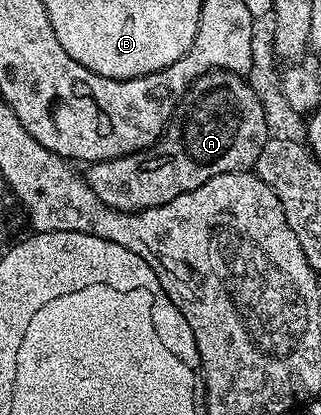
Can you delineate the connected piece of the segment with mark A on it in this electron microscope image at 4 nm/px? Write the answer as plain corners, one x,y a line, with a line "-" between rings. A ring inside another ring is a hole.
211,69
195,78
192,85
188,85
183,92
167,128
154,145
142,153
131,153
128,157
108,161
92,161
86,166
85,180
89,187
93,187
93,195
97,195
101,203
122,213
140,213
149,207
161,207
161,203
169,203
169,199
185,191
193,191
193,187
201,187
201,183
205,183
205,179
213,179
213,175
254,170
257,155
261,155
261,147
265,147
269,130
263,101
247,80
246,76
224,69

